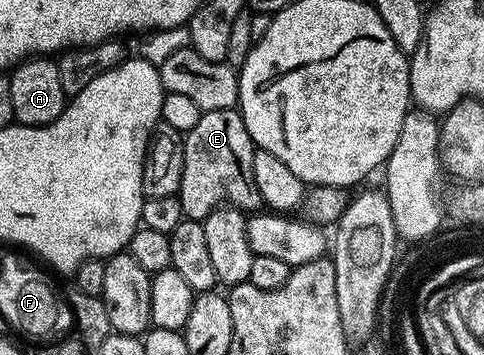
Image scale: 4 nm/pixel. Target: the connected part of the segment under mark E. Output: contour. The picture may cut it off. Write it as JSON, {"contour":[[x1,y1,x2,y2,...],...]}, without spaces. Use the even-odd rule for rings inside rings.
{"contour":[[236,108,202,112,199,123,185,134,185,167,179,194,184,216,204,222,222,204,221,193,232,208,260,210,263,202,253,174,254,152,253,140]]}

